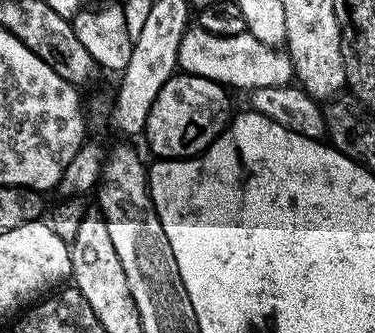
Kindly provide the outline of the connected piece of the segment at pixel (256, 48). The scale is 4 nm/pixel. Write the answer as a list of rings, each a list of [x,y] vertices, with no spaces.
[[[196,24],[182,34],[178,50],[178,63],[187,74],[204,76],[213,82],[221,82],[227,88],[249,92],[252,89],[288,86],[295,81],[294,65],[285,49],[265,46],[251,34],[236,36],[212,36]]]

